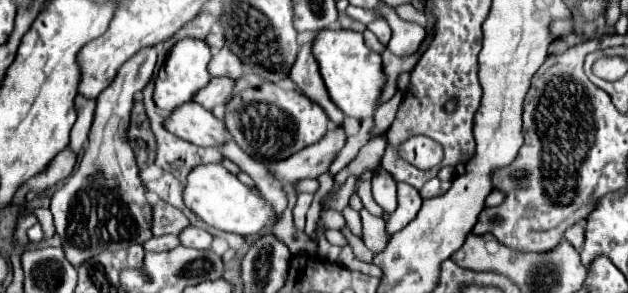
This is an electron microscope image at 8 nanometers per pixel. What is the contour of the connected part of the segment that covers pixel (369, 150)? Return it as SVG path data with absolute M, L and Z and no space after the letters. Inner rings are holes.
M378 135L374 141L366 143L366 145L360 149L358 157L356 157L352 163L349 163L347 167L336 174L334 177L335 183L343 185L348 176L360 175L360 173L364 171L364 167L366 167L366 165L378 167L378 165L380 165L380 159L382 159L384 149L386 149L386 137L384 137L384 135Z

